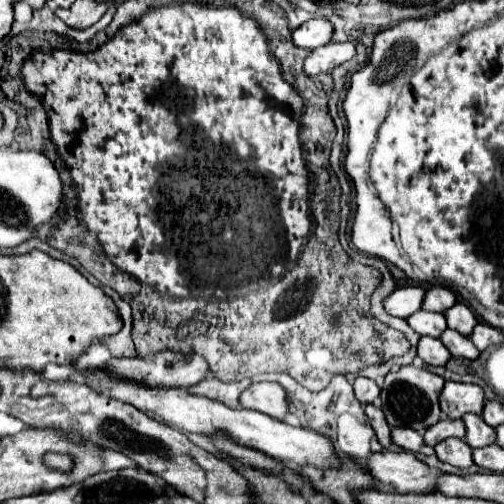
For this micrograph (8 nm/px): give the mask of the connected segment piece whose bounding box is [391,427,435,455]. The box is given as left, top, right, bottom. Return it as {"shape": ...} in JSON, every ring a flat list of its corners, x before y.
{"shape":[[399,427,399,429,393,429,391,433,393,437,393,443,403,447,405,451,411,451,411,453,423,453,423,455,433,455,433,447,425,445,423,441,423,435,421,433,415,433,415,429,407,429,407,427]]}

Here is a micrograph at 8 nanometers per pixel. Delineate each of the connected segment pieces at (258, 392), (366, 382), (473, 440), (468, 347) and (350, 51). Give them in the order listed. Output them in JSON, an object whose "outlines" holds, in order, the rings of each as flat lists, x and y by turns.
{"outlines":[[[253,383,241,393,239,401,243,409,253,409,279,421,289,413,287,391,279,383]],[[357,377,355,383,353,383,353,387,355,387,355,397,363,405,373,403,379,397,379,393,381,393,381,389,375,385,375,381,373,379,367,379,367,377]],[[467,413,463,417,465,421,465,427,467,427,467,435,465,435,465,441,473,449,485,447,495,443,495,429,489,427,481,415,475,415,475,413]],[[447,329,441,335,441,341,445,343,445,347,451,351,453,357,465,357,465,359,477,359,481,353,479,349,473,345,473,341,469,337,463,337,461,333,455,333,453,329]],[[331,41,329,45,323,45,319,49,313,49,313,55,309,55,305,59,303,69,309,75,317,75,317,73,323,73,323,71,333,71,341,63,353,59,355,55,357,55,355,43,351,43,351,41,333,43]]]}

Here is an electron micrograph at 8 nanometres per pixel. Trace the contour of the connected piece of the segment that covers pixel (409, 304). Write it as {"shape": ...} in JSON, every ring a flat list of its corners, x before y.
{"shape":[[407,285,407,287,399,287,391,293,391,297,387,297,385,301,385,309,395,315,395,317,411,317,415,311,421,309,423,305,423,297,425,297,425,289,423,287,415,287,415,285]]}

